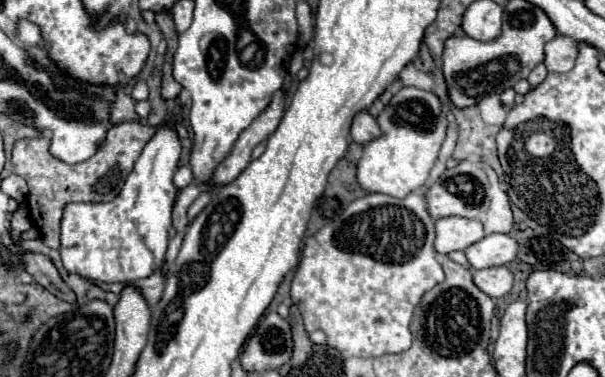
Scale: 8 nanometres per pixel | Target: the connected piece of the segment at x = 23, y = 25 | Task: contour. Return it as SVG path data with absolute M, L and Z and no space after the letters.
M21 20L17 28L19 28L19 34L17 34L19 42L23 42L25 46L39 46L41 44L41 34L35 24L31 24L29 20Z

